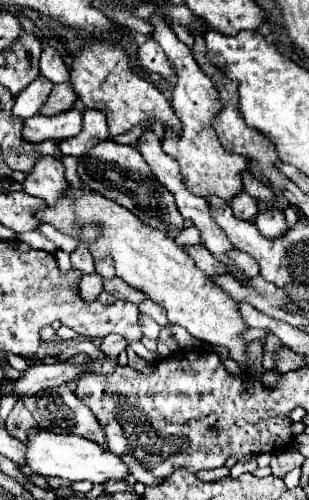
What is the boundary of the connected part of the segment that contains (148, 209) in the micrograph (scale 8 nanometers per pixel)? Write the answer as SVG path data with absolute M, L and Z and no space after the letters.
M111 140L99 142L99 146L95 146L87 156L79 158L77 172L89 184L91 190L125 206L139 220L167 232L169 238L175 238L183 230L183 216L175 206L175 198L171 198L171 192L161 186L161 182L151 174L151 168L135 146L115 144Z

